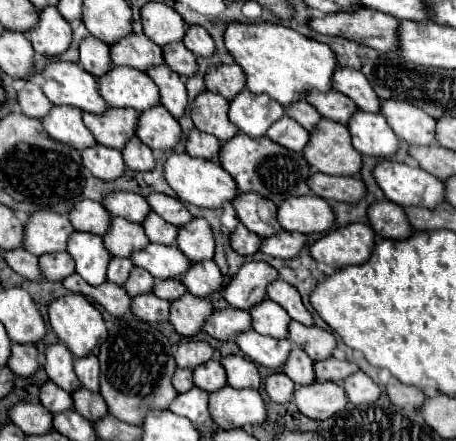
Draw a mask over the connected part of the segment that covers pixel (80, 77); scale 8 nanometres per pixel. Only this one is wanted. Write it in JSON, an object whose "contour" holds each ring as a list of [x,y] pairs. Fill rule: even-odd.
{"contour":[[[55,61],[43,71],[43,93],[55,105],[69,105],[89,113],[105,113],[107,101],[99,93],[97,79],[77,63]]]}

